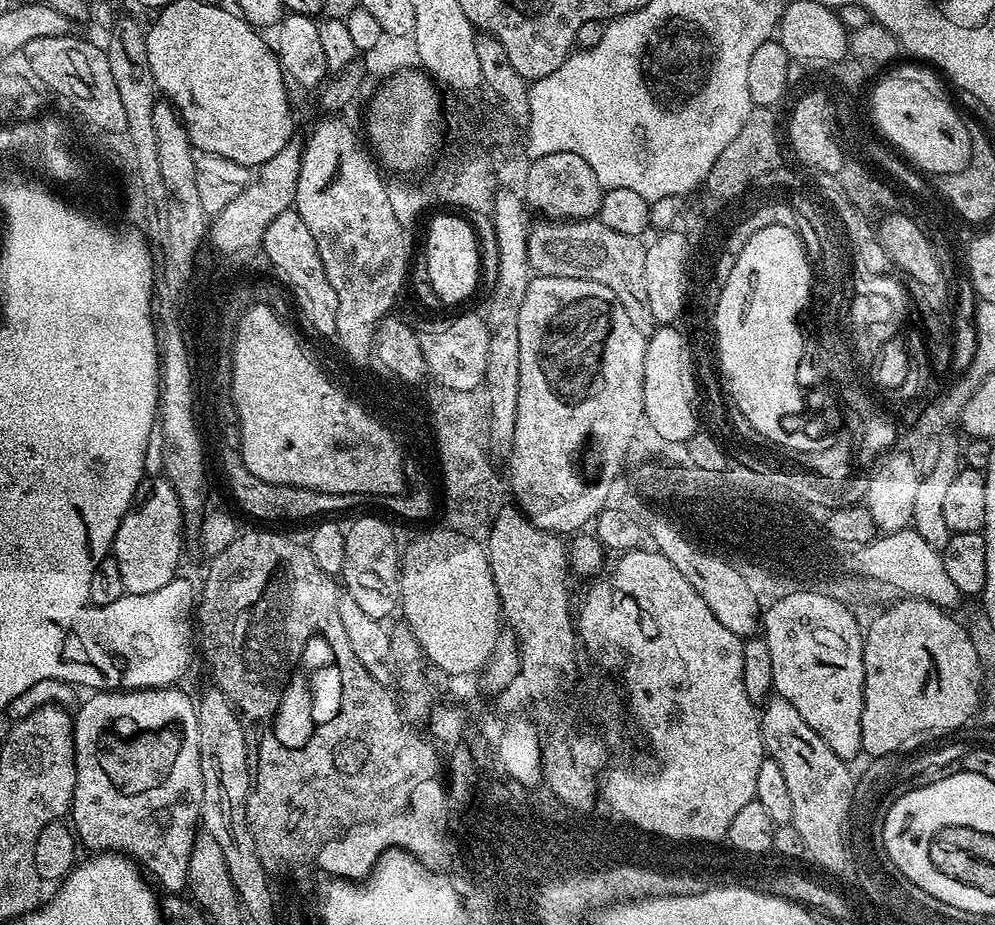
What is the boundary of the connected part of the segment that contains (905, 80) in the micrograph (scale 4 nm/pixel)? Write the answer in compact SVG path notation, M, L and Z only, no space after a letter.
M893 67L888 70L893 72L886 73L873 86L872 116L881 134L889 140L887 143L898 150L901 157L910 155L914 164L930 171L958 170L962 158L971 158L971 138L965 117L960 117L959 110L952 105L947 92L949 89L942 83L941 77L927 67L916 67L920 68Z

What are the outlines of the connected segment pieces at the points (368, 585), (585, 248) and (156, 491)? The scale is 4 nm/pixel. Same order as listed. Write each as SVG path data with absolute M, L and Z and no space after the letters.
M362 516L350 526L347 525L344 537L346 538L345 559L340 580L346 586L345 593L358 604L365 614L378 621L385 621L392 612L397 611L399 605L401 553L396 536L386 521L376 516Z
M544 218L539 222L528 230L528 264L535 275L598 282L618 298L638 334L647 338L656 331L656 319L650 314L650 302L646 302L648 244L641 237L610 230L599 218L562 221Z
M152 474L140 481L135 501L122 518L118 534L112 540L111 555L116 559L125 593L152 594L178 576L180 516L182 509L179 498L163 475Z

